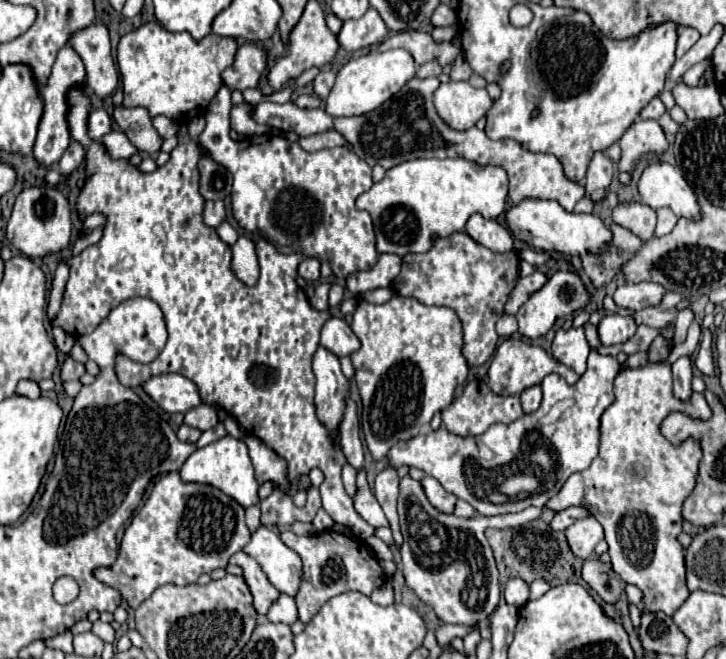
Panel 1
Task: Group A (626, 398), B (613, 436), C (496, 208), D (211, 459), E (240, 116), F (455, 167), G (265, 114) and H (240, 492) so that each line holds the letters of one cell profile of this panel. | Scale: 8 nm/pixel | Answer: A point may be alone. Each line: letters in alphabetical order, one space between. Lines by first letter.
A B
C F
D H
E
G

